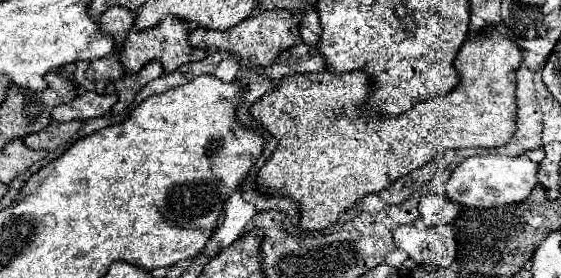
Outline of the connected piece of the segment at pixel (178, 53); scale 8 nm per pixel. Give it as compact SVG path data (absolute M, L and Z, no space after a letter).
M167 17L167 21L159 23L153 29L147 29L147 31L135 31L135 29L131 29L123 44L120 57L125 73L137 73L143 65L147 65L153 59L161 59L161 65L163 65L165 73L173 73L173 69L179 69L181 65L185 65L189 61L201 61L201 59L205 59L207 57L205 49L195 49L195 47L191 47L187 43L187 35L189 35L187 27L189 25L183 23L183 21L179 21L179 19Z

